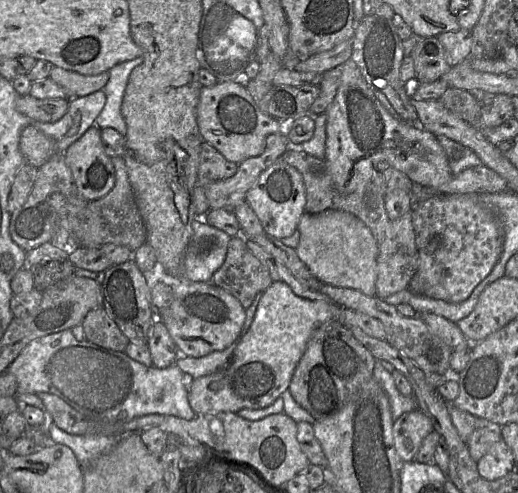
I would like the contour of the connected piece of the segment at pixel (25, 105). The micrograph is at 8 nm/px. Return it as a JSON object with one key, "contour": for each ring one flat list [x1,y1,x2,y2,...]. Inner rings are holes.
{"contour":[[31,95,18,96,16,109,25,116,41,121,56,122,69,108,70,99,37,99]]}

